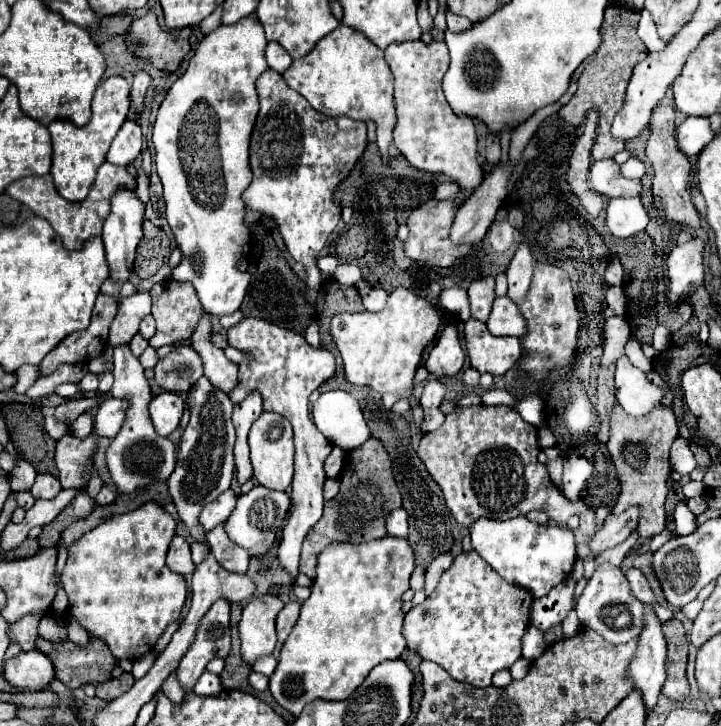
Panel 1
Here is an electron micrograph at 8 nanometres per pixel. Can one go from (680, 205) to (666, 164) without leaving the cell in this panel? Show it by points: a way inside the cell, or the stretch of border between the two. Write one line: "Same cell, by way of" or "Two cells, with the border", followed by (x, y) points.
Same cell, by way of (668, 185)

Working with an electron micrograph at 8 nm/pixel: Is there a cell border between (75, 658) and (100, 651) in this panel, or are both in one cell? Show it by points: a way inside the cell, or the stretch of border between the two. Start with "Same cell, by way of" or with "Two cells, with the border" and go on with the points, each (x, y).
Same cell, by way of (83, 661)

